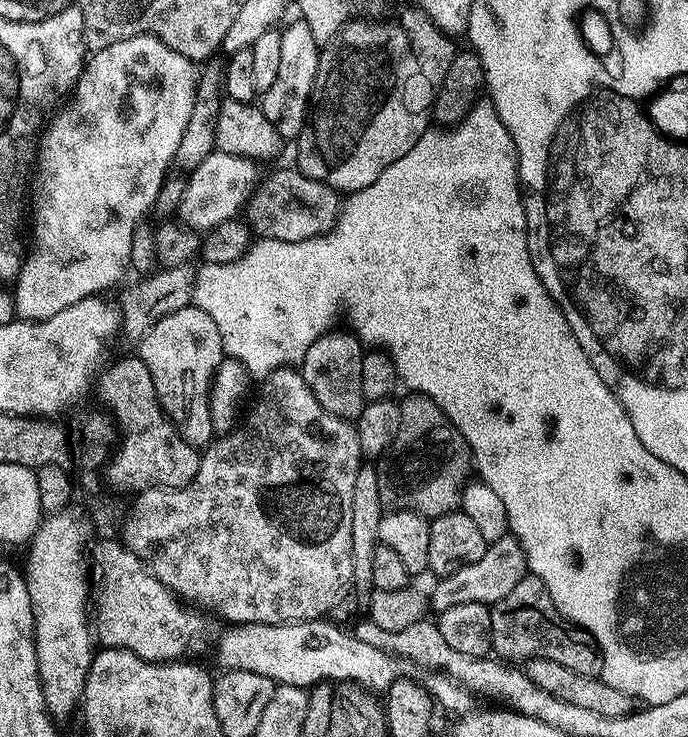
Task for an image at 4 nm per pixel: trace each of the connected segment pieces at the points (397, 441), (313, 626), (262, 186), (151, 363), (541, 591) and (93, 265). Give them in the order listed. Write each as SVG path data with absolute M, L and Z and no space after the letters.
M408 394L405 400L399 401L400 421L398 434L394 434L394 442L383 456L379 457L376 468L378 478L378 492L381 494L383 507L398 512L416 512L420 516L435 518L455 512L460 508L460 496L464 487L470 483L474 472L472 450L466 438L446 418L446 414L428 396Z
M331 619L299 620L297 624L232 624L220 636L216 644L216 660L221 669L250 670L254 674L262 674L276 684L289 684L308 690L320 680L331 682L353 682L376 694L387 693L388 687L396 681L398 669L397 661L388 653L378 650L374 646L366 646L351 631L341 625L332 623Z
M295 167L280 168L265 180L263 177L252 189L246 201L246 220L257 237L278 242L302 242L324 235L336 223L341 203L341 197L330 186L302 174Z
M189 306L166 314L138 342L138 355L146 362L150 378L154 382L156 401L168 416L169 422L187 444L203 450L213 443L214 429L208 405L209 377L200 376L200 372L211 373L226 358L222 346L222 334L214 326L214 318L206 310Z
M525 574L522 582L518 582L518 586L514 586L506 598L491 605L491 610L492 652L501 661L527 662L550 658L550 662L559 662L583 676L601 675L603 658L596 641L559 612L554 598L550 598L549 590L536 576Z
M147 34L131 36L122 42L114 42L114 46L106 46L102 50L91 53L85 59L84 69L80 71L76 86L70 93L70 99L47 121L34 152L34 168L35 171L36 168L40 171L40 177L36 180L36 205L32 208L32 224L36 227L32 236L36 239L36 245L33 246L29 256L27 253L23 257L20 274L14 281L14 287L16 287L16 292L14 288L14 312L19 319L54 318L54 314L74 306L74 302L82 302L88 296L104 294L104 291L123 274L124 267L126 269L129 267L132 237L136 235L136 227L151 213L152 204L158 198L158 190L165 176L169 175L171 168L168 167L173 167L178 142L182 142L182 133L186 130L186 122L190 122L190 110L194 110L197 79L198 68L193 61L178 54L178 50L170 50L170 46L166 46L166 42L162 42L157 36Z

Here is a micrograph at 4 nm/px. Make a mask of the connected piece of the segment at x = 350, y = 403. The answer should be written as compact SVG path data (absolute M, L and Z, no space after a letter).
M343 331L325 332L322 338L318 338L314 346L306 350L302 371L306 378L306 386L310 386L314 398L318 398L323 408L330 410L330 414L355 422L366 403L362 394L362 358L365 349L351 331Z

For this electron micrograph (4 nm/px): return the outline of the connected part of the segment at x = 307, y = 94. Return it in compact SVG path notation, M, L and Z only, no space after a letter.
M302 19L293 20L293 24L280 33L282 55L279 58L278 78L274 78L274 86L270 86L270 90L266 90L258 100L258 106L266 114L266 118L270 118L274 130L278 130L278 134L289 142L295 141L304 129L321 54L321 49L314 42L314 34L310 34L310 26L306 26Z

